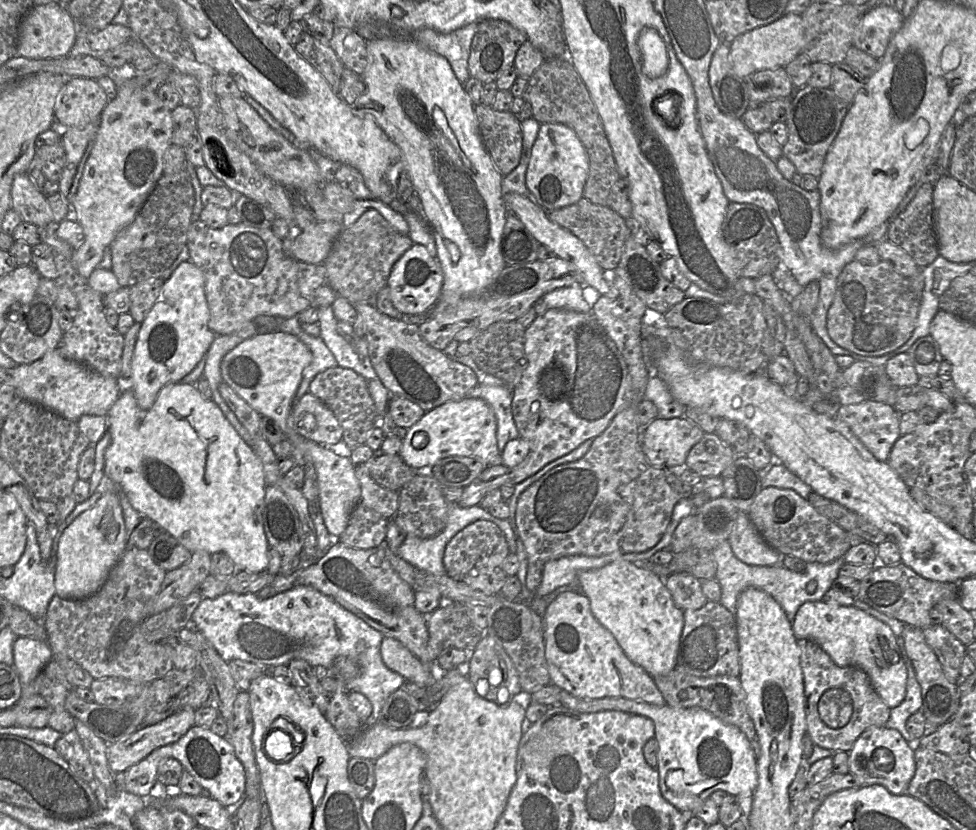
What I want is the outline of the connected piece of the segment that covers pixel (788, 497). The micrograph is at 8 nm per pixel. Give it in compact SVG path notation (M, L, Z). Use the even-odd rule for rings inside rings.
M777 487L763 488L747 515L766 543L779 553L799 558L806 563L830 563L850 549L847 532L821 515L797 492Z

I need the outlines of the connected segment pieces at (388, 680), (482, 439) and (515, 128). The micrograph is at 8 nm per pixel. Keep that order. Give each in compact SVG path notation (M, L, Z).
M298 585L267 599L259 598L254 593L234 592L226 592L216 598L203 598L192 615L192 621L226 662L240 659L274 668L278 665L288 666L293 659L302 659L313 667L322 665L328 668L330 673L335 673L333 668L337 657L346 656L354 659L360 667L360 673L347 682L347 691L361 693L371 702L372 713L366 721L367 725L378 721L387 698L396 690L403 688L406 682L400 674L390 670L382 660L380 647L384 635L311 586Z
M464 397L450 401L432 410L407 430L399 453L406 465L424 472L449 456L476 458L487 466L502 463L502 456L497 447L497 423L490 405L480 398Z
M483 103L475 105L479 132L498 171L506 176L519 164L523 134L521 121L510 111L498 111Z

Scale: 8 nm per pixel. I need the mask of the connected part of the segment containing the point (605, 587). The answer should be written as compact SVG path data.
M617 561L581 572L577 588L588 597L592 614L612 633L630 661L652 677L667 675L676 668L684 611L674 604L665 579L633 562Z

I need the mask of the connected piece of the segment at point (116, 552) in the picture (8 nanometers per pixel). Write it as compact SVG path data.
M108 490L91 509L77 516L60 537L54 577L56 595L80 600L95 594L126 551L125 534L118 493Z

